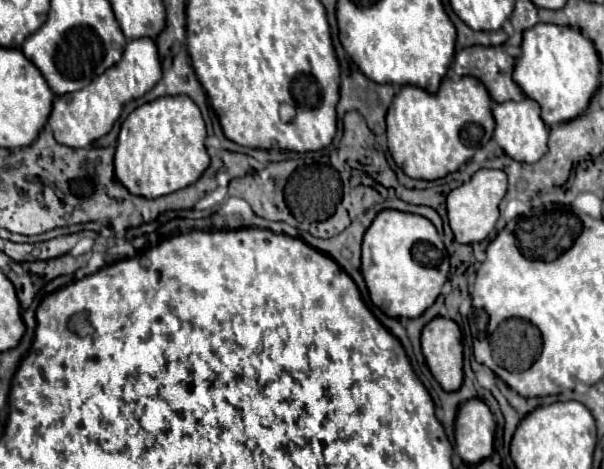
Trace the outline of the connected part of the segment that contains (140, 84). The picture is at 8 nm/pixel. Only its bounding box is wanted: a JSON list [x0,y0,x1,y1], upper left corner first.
[48,37,162,147]

